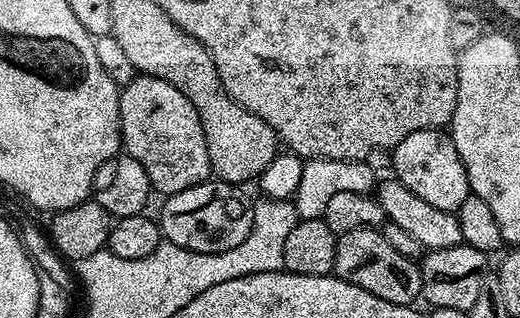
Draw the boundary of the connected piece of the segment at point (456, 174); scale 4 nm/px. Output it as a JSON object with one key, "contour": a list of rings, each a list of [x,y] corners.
{"contour":[[[440,128],[416,130],[416,134],[408,134],[404,142],[400,142],[392,150],[394,156],[393,175],[416,198],[424,198],[436,210],[448,210],[457,213],[464,198],[471,196],[468,174],[464,170],[464,162],[460,154],[456,154],[456,146],[452,142],[449,131]]]}

